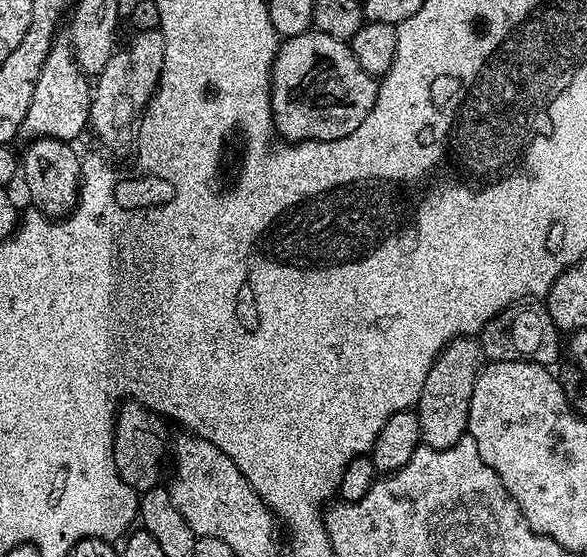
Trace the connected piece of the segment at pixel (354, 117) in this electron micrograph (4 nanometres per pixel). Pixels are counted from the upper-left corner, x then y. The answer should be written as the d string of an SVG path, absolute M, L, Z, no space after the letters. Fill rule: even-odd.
M311 29L299 35L291 35L279 46L270 74L270 108L274 111L274 130L281 138L291 143L336 141L340 137L348 137L348 133L360 129L360 121L364 121L364 117L368 117L368 113L372 113L372 105L376 105L376 97L378 96L378 84L379 80L375 76L369 75L364 69L360 69L360 61L356 61L347 40L328 37L328 33L317 29Z

